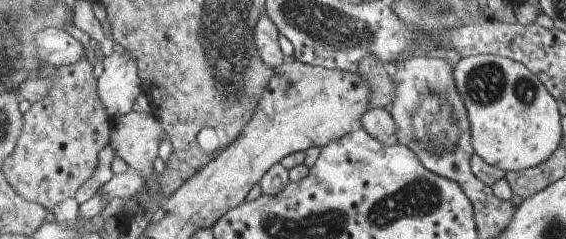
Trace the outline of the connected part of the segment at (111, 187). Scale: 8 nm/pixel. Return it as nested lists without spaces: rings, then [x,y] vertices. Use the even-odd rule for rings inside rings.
[[[129,168],[125,174],[117,174],[112,179],[102,185],[97,195],[101,196],[104,206],[112,199],[133,198],[145,186],[142,174],[134,168]]]

